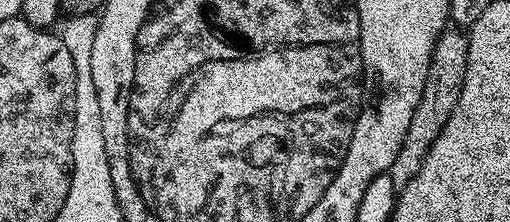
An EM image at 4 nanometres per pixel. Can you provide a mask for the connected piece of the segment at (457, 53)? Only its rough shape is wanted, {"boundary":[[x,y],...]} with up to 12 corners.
{"boundary":[[446,28],[387,174],[416,175],[463,91],[468,36]]}

